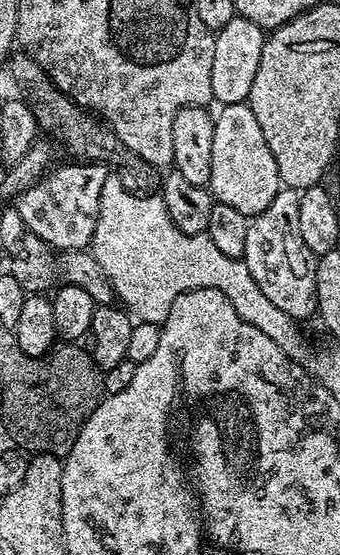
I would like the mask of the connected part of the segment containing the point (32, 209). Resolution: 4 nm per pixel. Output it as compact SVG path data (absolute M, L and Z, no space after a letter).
M102 163L70 164L74 165L59 164L53 171L47 171L32 187L28 187L28 191L16 198L16 208L27 230L40 235L40 239L55 251L85 250L93 242L100 211L100 191L108 176L107 166Z

